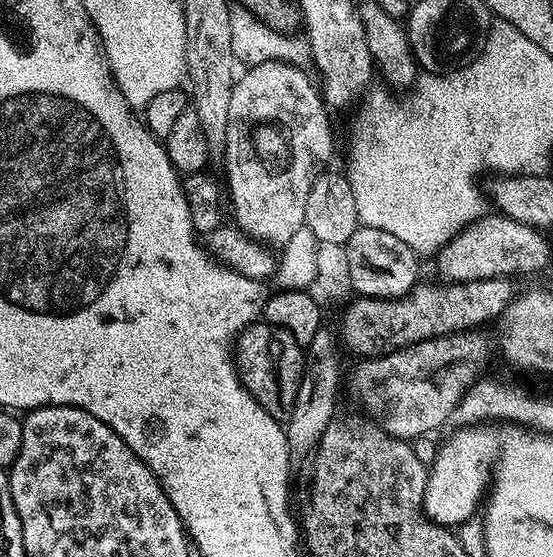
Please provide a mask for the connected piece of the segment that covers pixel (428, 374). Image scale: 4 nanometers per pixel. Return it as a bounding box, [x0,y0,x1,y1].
[356,333,492,440]

